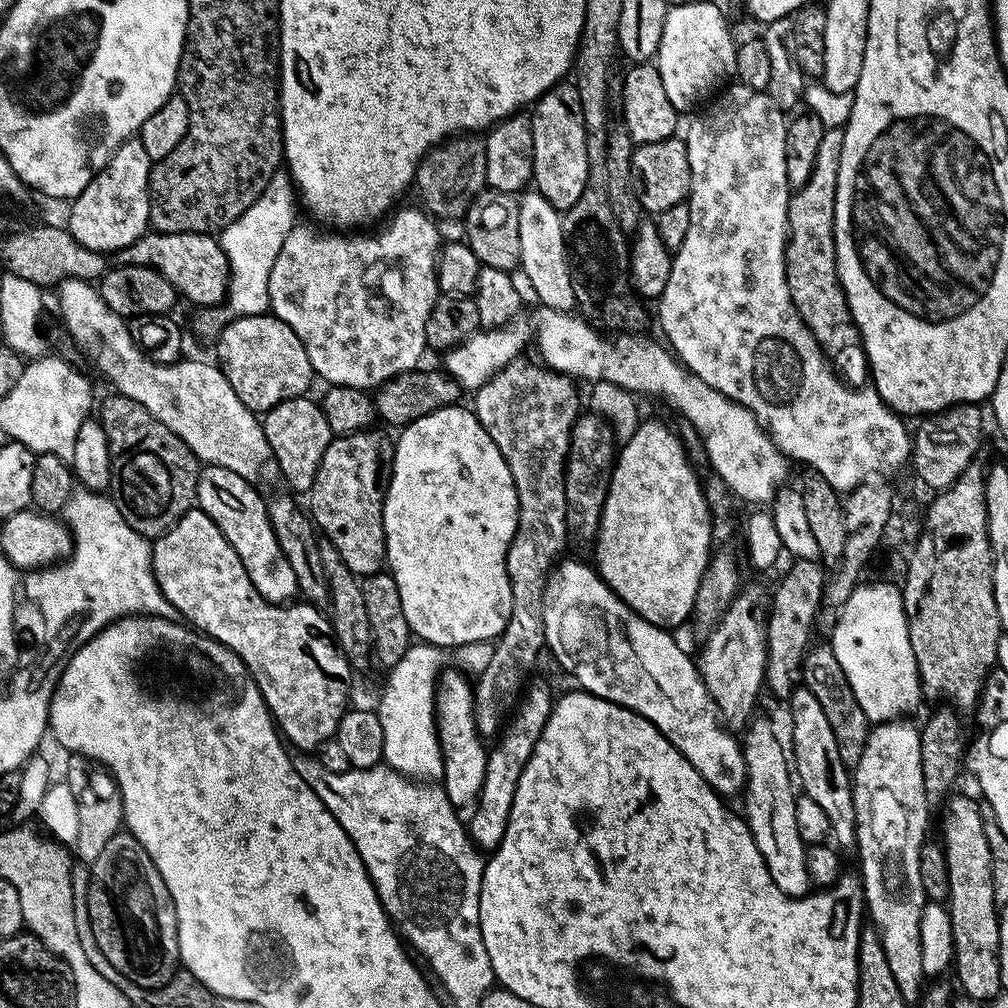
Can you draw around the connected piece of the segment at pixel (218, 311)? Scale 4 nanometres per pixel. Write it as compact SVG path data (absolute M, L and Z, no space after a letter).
M277 170L274 178L262 190L262 194L230 226L219 233L218 239L228 259L230 279L228 295L223 306L201 311L196 320L196 332L200 336L215 338L219 336L230 318L237 316L263 316L269 311L268 287L270 272L274 270L274 261L278 259L278 250L282 250L282 242L286 242L286 234L297 223L298 193L287 171Z

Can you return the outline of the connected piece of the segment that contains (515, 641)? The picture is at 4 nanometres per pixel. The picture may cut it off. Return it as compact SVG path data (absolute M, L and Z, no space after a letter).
M522 358L512 360L511 363L507 364L502 371L498 371L483 384L482 387L475 389L474 405L472 410L476 414L476 417L482 424L482 428L486 430L490 438L493 439L494 444L501 451L502 456L507 462L507 466L510 468L511 477L514 478L515 492L518 494L519 504L519 522L516 527L514 538L511 540L511 544L507 550L507 576L510 578L511 584L511 616L508 619L507 626L504 628L504 632L500 637L497 637L495 646L491 649L488 658L488 664L481 669L479 673L478 682L474 684L474 695L475 695L475 712L474 719L476 719L476 728L478 729L481 737L488 738L488 736L495 737L501 728L505 725L508 713L516 706L524 688L527 683L528 677L531 675L530 671L540 652L543 653L545 647L545 606L547 600L545 598L545 590L548 588L548 577L555 567L555 564L561 559L561 556L566 542L569 541L568 527L566 526L566 496L565 496L565 466L568 459L568 451L571 448L572 428L576 424L580 416L580 400L578 398L578 390L576 387L577 383L573 377L567 376L564 373L555 372L552 369L537 364L538 366L530 366L526 364Z

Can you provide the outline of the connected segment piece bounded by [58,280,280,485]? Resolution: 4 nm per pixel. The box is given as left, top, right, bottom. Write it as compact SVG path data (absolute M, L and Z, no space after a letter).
M63 280L58 285L60 292L60 316L64 319L64 328L72 335L72 340L96 363L96 368L113 384L115 391L121 396L138 402L162 426L174 430L182 442L200 461L201 465L222 466L226 470L234 470L242 478L255 485L263 485L280 476L280 467L272 456L270 442L266 442L266 434L261 417L244 405L242 398L234 394L234 386L226 378L226 374L215 363L207 364L204 360L187 360L181 358L174 364L159 364L144 355L144 351L136 347L134 338L130 338L128 320L114 314L106 302L102 302L99 287L86 280Z

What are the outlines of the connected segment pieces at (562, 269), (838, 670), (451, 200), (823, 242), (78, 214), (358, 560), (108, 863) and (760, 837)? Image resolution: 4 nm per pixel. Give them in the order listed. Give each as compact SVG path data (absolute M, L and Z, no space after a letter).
M535 190L525 191L519 197L519 204L519 267L524 267L524 276L543 307L571 313L576 308L576 299L570 278L568 251L564 245L564 222L561 213L557 212L554 206L550 206L550 202L546 202L546 198L542 198L542 194Z
M827 643L818 644L809 647L804 654L802 684L812 691L814 698L818 698L822 710L826 710L826 718L830 718L834 739L838 742L838 754L842 754L842 762L852 770L855 769L858 758L862 758L862 750L868 741L870 721L862 706L858 706L858 698L854 698L854 690L850 690L842 674L842 666L838 666L838 658L834 658L831 647Z
M460 134L441 141L416 167L415 191L418 190L423 209L439 221L463 219L471 201L486 185L485 144L481 137L472 134Z
M829 128L822 134L822 142L818 146L818 158L814 161L814 170L810 174L810 178L806 182L806 186L795 189L791 193L788 201L788 249L786 250L786 282L790 286L790 298L794 302L794 306L798 310L798 314L802 318L802 322L810 330L810 334L814 334L814 338L818 342L818 346L823 350L824 355L828 357L829 364L836 369L837 376L849 386L864 386L869 383L870 369L868 366L868 355L864 352L864 345L860 343L860 331L854 322L854 318L850 314L850 306L846 294L840 285L838 278L838 270L836 269L836 239L834 238L834 202L838 194L838 166L842 162L842 142L844 141L843 128Z
M129 138L114 150L114 154L106 162L101 172L86 186L86 190L79 192L71 201L72 209L68 212L66 227L68 233L77 240L86 250L115 254L124 248L129 248L138 238L142 238L149 231L148 215L148 176L152 172L154 161L146 154L142 142L138 138Z
M365 430L333 438L326 454L322 454L314 486L307 497L307 507L317 529L334 545L344 565L357 578L381 571L388 558L384 495L388 493L388 478L392 475L396 450L391 435L376 431Z
M121 830L106 842L102 854L90 865L88 877L88 897L90 898L90 926L94 926L94 939L98 941L98 950L106 954L106 962L126 974L130 982L143 988L163 988L173 976L177 975L180 964L180 947L178 946L178 922L176 907L162 882L162 874L154 866L150 854L128 831Z
M753 719L744 734L743 818L754 838L754 846L758 846L758 854L762 854L766 862L766 870L770 870L770 878L774 878L774 886L787 896L807 896L810 881L806 874L806 846L802 842L802 834L798 834L798 822L794 815L798 792L794 787L789 753L785 745L784 748L780 745L768 720Z

